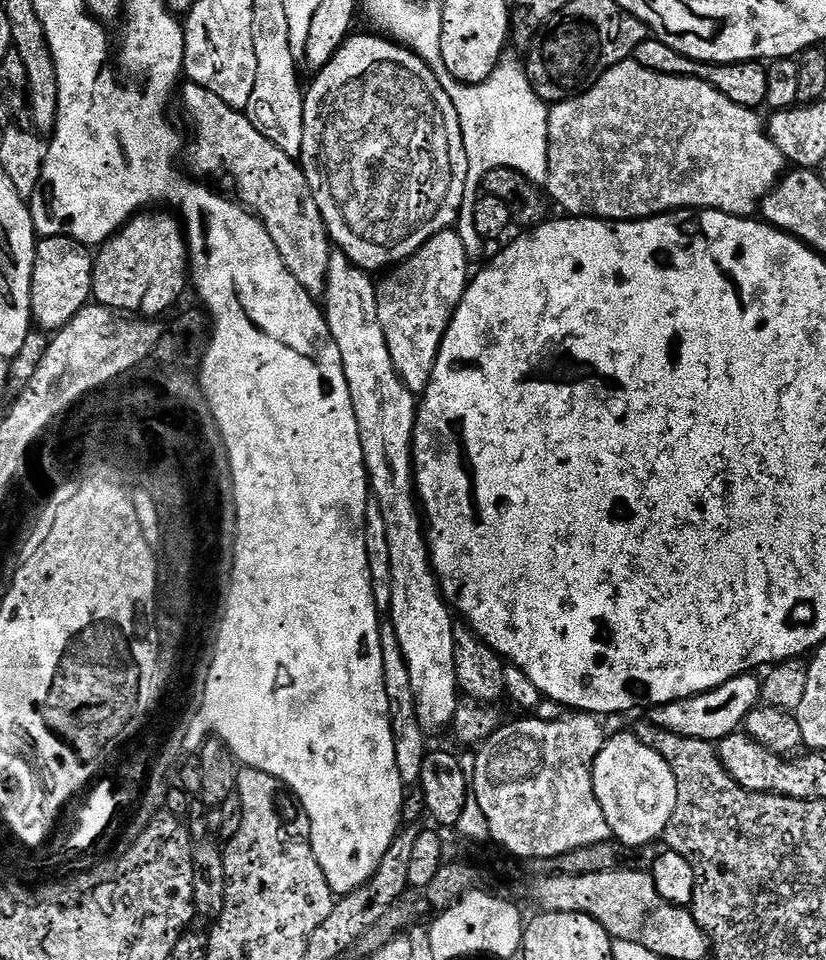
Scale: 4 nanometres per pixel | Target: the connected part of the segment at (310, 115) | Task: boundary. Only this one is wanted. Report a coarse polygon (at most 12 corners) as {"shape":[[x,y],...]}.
{"shape":[[349,35],[298,163],[369,274],[460,216],[470,169],[430,66]]}

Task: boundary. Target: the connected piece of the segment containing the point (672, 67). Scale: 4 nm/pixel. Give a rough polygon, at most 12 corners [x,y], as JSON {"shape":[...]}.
{"shape":[[655,38],[634,58],[667,76],[693,76],[743,108],[765,107],[768,69],[755,60],[707,64]]}

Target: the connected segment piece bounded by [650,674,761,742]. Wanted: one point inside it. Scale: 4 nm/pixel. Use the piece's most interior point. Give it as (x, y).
(712, 716)

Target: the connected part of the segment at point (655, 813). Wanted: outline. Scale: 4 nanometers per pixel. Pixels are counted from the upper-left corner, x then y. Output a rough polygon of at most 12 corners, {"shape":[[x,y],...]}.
{"shape":[[622,732],[592,781],[607,825],[633,850],[658,840],[677,806],[669,763]]}

